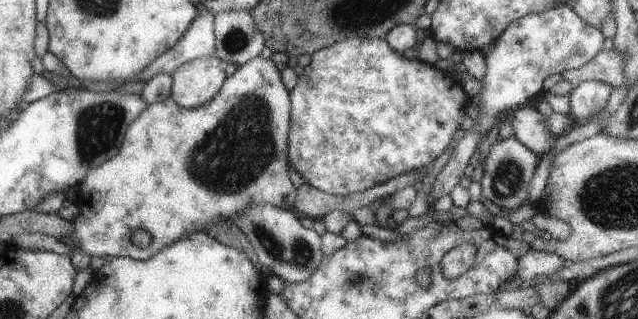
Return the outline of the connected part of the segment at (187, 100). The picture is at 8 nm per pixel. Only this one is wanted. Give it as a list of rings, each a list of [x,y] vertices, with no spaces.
[[[210,55],[195,58],[172,70],[169,99],[181,109],[204,106],[220,90],[224,79],[227,79],[218,63],[219,60]]]

